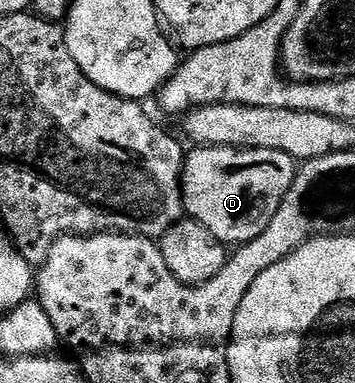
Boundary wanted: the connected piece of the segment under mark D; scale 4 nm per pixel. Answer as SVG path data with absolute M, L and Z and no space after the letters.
M199 146L186 155L183 160L183 208L188 218L194 218L217 240L224 244L242 244L252 242L265 228L269 228L269 220L281 208L285 196L295 179L297 163L285 152L257 148L241 150L238 146Z

